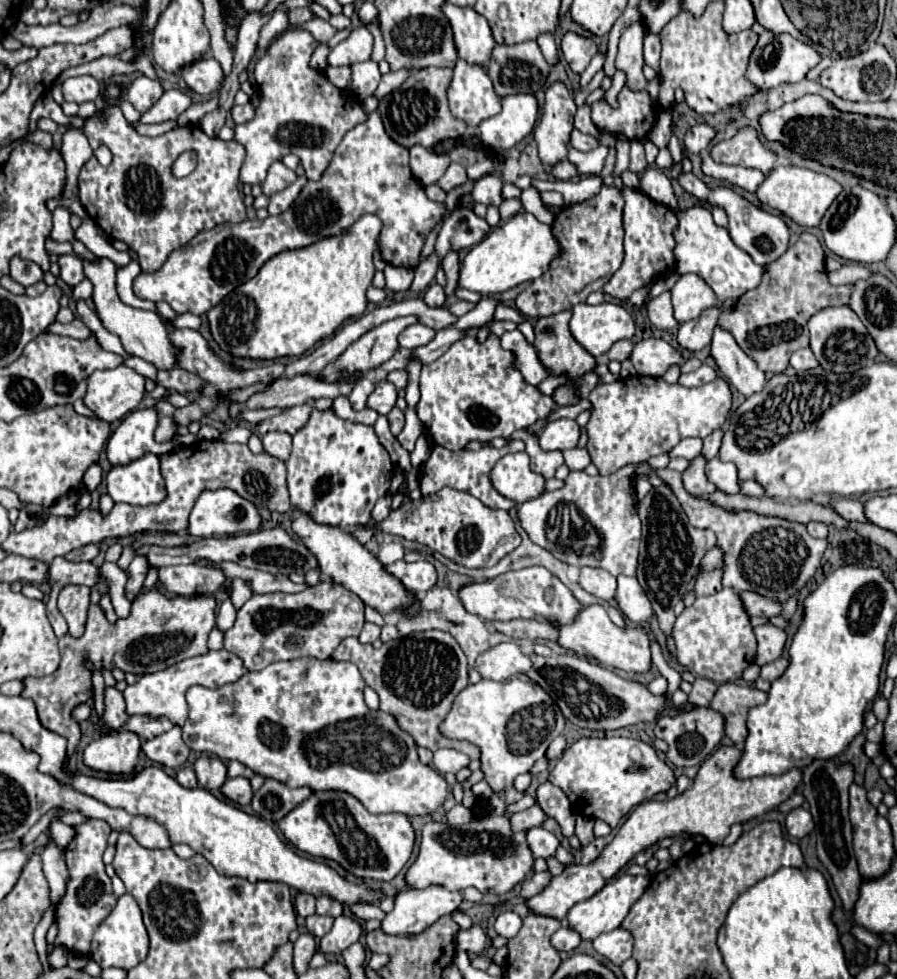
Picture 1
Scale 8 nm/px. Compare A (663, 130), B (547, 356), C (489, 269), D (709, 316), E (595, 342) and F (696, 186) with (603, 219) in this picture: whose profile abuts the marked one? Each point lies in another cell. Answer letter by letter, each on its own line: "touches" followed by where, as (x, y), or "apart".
A: apart
B: touches (552, 314)
C: touches (555, 257)
D: apart
E: touches (577, 304)
F: apart

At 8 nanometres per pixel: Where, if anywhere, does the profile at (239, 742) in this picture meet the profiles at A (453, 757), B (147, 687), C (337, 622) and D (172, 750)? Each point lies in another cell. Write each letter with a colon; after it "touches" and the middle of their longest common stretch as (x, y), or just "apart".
A: touches (436, 770)
B: touches (209, 688)
C: touches (289, 659)
D: touches (183, 739)

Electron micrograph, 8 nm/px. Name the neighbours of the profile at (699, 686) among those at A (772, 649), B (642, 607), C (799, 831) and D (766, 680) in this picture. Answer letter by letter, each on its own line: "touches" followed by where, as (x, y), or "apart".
A: apart
B: apart
C: apart
D: apart

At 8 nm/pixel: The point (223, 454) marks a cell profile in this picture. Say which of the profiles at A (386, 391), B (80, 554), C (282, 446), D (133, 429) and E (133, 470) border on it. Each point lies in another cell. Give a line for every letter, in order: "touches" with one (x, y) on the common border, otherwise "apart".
A: apart
B: touches (81, 546)
C: touches (274, 456)
D: touches (178, 446)
E: touches (151, 503)

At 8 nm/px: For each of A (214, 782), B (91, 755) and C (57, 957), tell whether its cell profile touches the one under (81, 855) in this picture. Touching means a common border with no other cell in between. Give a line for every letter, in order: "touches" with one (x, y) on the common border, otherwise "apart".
A: apart
B: apart
C: touches (63, 946)

